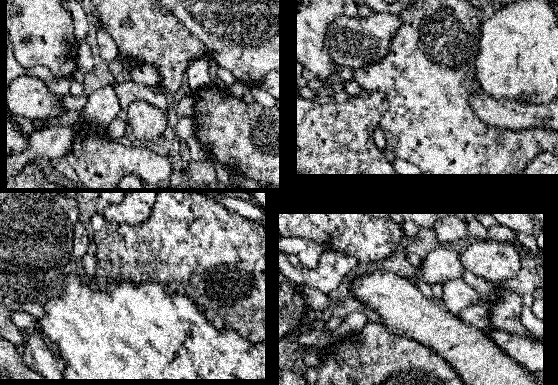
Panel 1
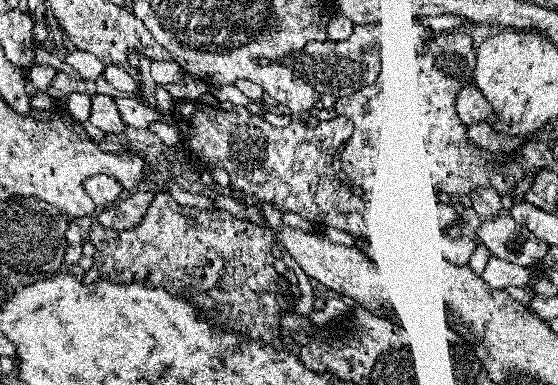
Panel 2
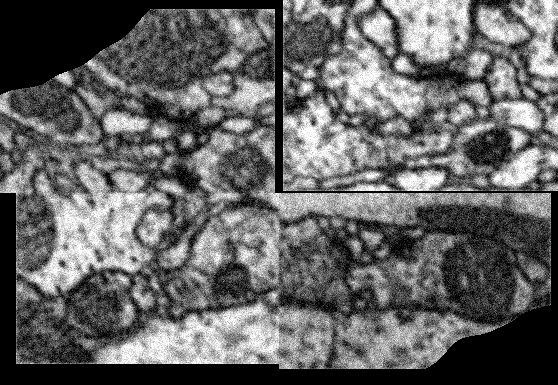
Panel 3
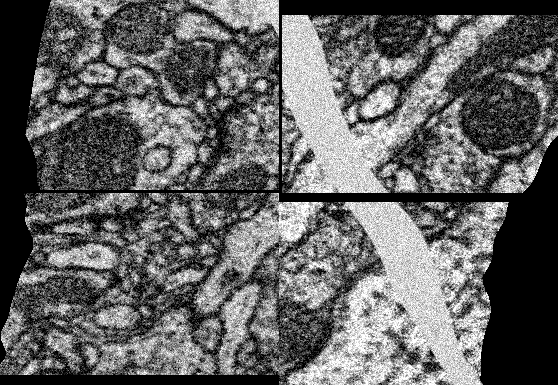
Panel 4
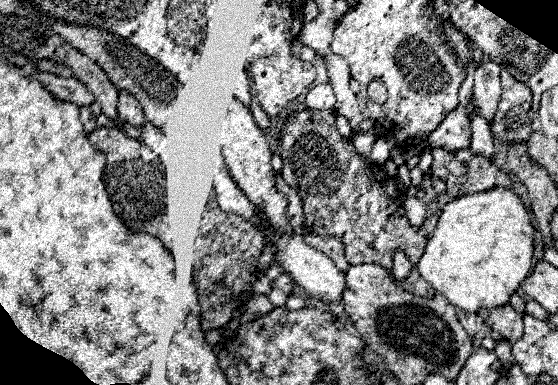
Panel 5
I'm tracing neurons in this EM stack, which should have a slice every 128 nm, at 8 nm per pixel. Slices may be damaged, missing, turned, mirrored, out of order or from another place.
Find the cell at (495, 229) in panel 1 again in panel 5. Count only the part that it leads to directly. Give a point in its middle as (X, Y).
(474, 383)

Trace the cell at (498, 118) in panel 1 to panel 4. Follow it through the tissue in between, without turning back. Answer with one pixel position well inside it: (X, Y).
(190, 24)

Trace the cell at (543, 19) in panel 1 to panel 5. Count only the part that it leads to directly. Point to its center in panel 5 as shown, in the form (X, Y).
(482, 247)

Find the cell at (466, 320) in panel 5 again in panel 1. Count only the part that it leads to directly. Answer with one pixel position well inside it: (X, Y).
(449, 230)

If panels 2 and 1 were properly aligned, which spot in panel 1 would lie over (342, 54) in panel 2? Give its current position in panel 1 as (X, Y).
(373, 33)

